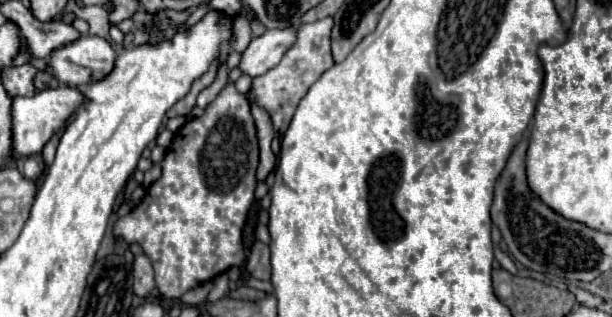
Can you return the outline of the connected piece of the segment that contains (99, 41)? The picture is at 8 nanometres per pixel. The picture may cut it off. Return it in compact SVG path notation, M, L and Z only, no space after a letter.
M78 37L76 41L54 49L48 59L48 69L62 85L88 85L104 79L114 67L116 51L102 37Z

